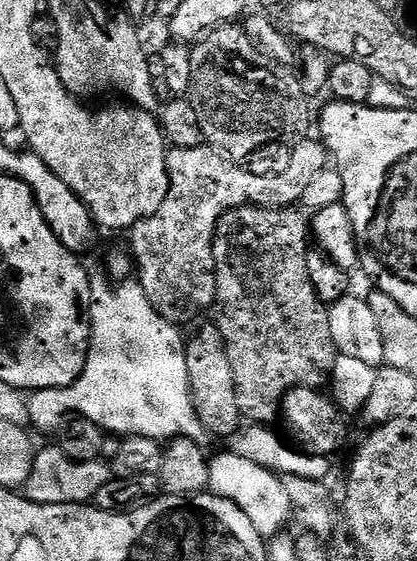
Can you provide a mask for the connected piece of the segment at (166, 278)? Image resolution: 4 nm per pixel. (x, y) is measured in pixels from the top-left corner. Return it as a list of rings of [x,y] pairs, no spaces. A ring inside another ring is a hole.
[[[311,139],[300,140],[294,146],[296,149],[292,151],[287,166],[272,177],[250,173],[243,169],[247,167],[224,157],[218,149],[206,143],[188,149],[168,148],[169,195],[165,195],[165,203],[157,207],[152,217],[141,219],[129,230],[129,252],[137,270],[137,283],[145,291],[149,303],[153,303],[166,321],[191,321],[214,306],[217,279],[213,239],[221,215],[242,205],[286,209],[302,202],[305,187],[313,175],[329,165],[328,146],[326,149],[323,146],[326,144],[319,139],[307,140]]]

